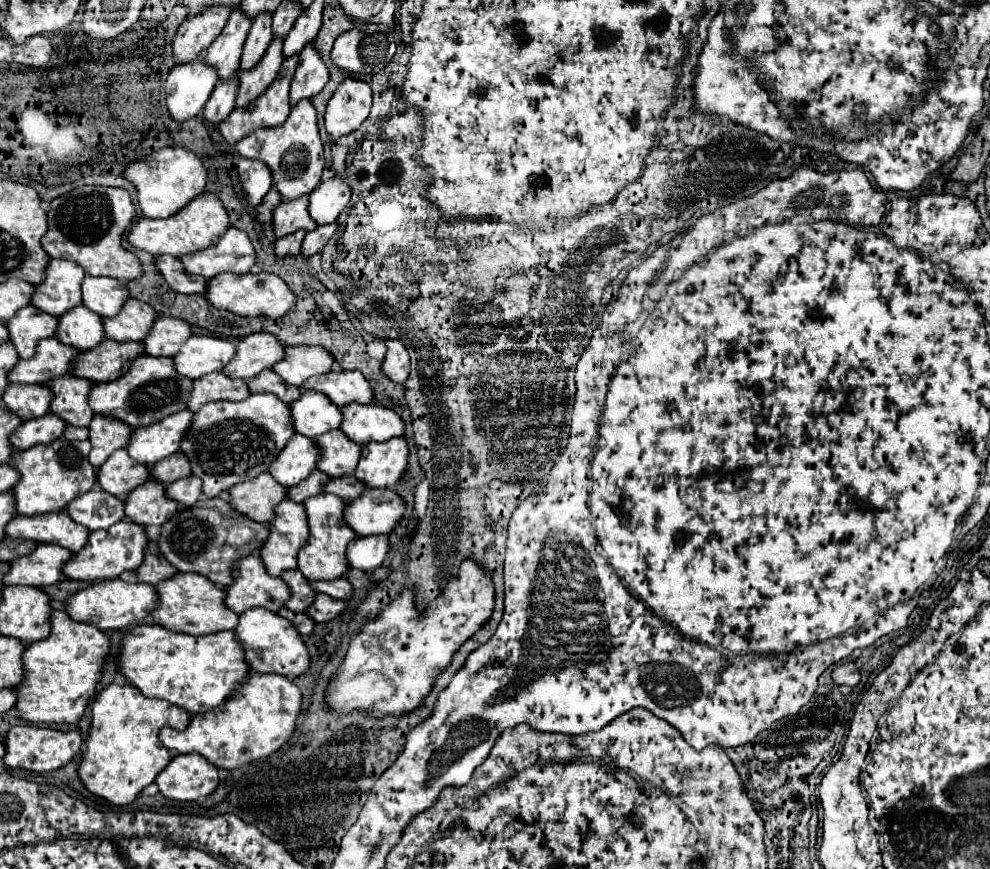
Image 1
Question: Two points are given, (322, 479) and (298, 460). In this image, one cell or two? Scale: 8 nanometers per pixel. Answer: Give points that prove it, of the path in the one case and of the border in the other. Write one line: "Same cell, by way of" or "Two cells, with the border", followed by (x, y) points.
Two cells, with the border (287, 489), (289, 489), (291, 486), (296, 486), (299, 482), (302, 482), (305, 478), (307, 478), (309, 474), (313, 473), (313, 470), (316, 469)

